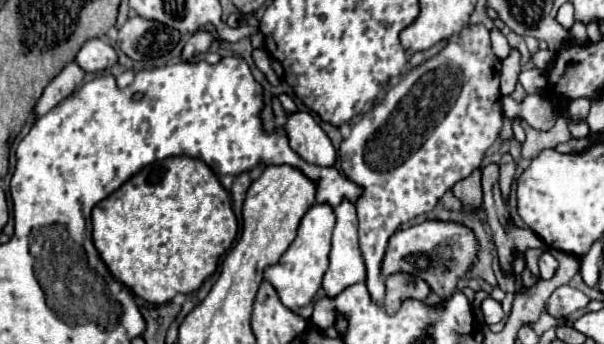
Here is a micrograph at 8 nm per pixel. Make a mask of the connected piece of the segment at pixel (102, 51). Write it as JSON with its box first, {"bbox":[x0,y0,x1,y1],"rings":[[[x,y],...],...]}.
{"bbox":[75,39,119,73],"rings":[[[103,39],[87,41],[75,61],[87,73],[101,73],[119,63],[115,49],[111,45],[107,45]]]}

